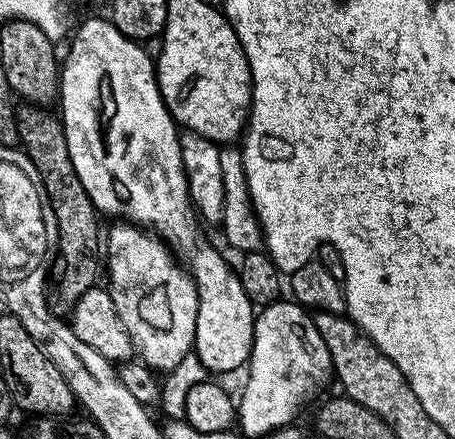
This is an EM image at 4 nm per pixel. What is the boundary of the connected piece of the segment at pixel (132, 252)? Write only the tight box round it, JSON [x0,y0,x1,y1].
[103,221,197,372]

